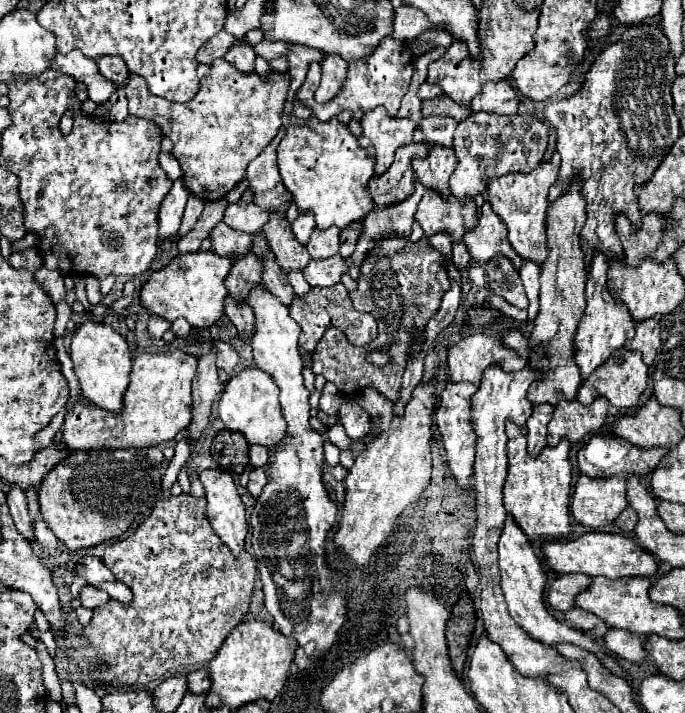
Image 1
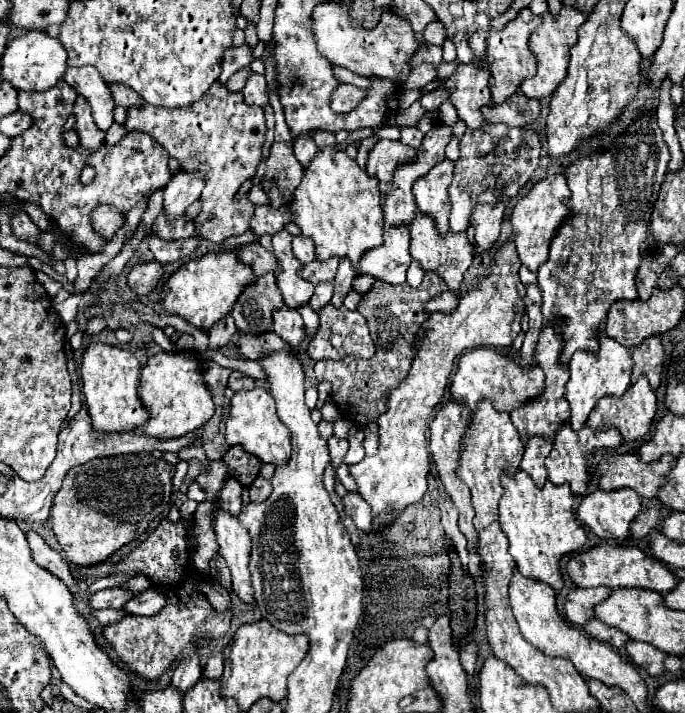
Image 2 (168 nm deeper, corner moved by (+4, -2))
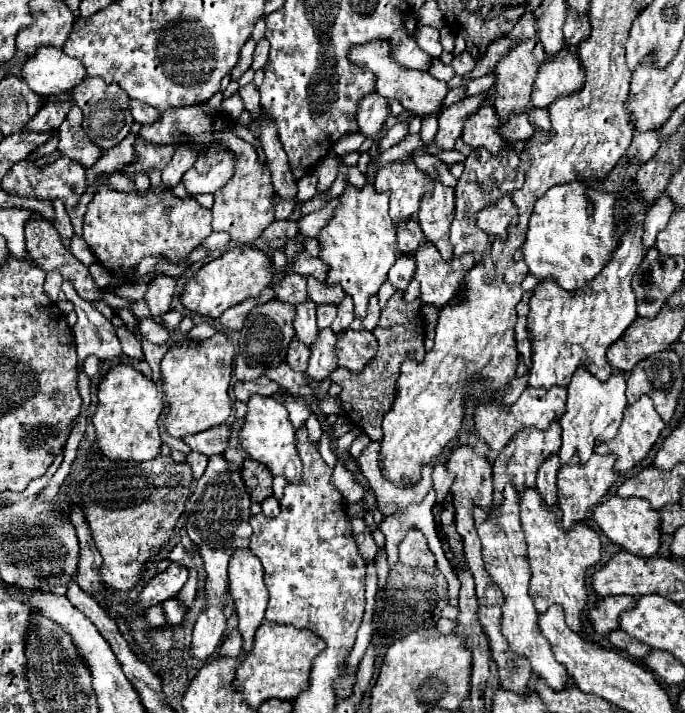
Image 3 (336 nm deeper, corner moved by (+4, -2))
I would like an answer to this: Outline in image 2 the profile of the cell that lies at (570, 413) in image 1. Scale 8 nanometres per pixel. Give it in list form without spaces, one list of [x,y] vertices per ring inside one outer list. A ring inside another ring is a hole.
[[[564,425],[558,429],[556,437],[554,437],[554,449],[546,459],[546,469],[548,469],[548,481],[552,481],[554,485],[570,485],[570,491],[574,497],[586,495],[588,483],[590,483],[590,475],[592,475],[592,457],[596,451],[602,449],[616,449],[624,443],[624,439],[620,437],[620,433],[616,429],[610,431],[594,431],[590,427],[584,427],[580,431],[574,431],[570,425]]]

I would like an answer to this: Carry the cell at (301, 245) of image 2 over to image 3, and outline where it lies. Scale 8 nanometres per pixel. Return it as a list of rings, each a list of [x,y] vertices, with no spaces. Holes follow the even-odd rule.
[[[308,257],[308,259],[296,259],[294,261],[296,263],[296,269],[300,269],[300,275],[312,275],[312,277],[316,277],[318,281],[324,281],[326,279],[326,271],[328,271],[328,265],[322,261],[322,259],[318,259],[318,257]]]

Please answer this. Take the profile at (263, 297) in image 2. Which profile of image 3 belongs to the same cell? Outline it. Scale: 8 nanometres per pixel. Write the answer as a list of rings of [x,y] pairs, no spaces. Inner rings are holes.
[[[272,299],[266,303],[258,303],[252,307],[252,311],[246,317],[244,327],[240,329],[240,347],[236,355],[236,367],[234,375],[240,381],[252,381],[258,379],[264,373],[264,367],[282,363],[286,359],[288,343],[294,337],[292,331],[292,315],[294,307],[290,303],[284,303],[280,299]]]

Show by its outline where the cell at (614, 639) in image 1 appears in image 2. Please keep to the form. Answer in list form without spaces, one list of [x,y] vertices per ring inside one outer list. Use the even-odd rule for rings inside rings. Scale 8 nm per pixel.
[[[628,641],[626,653],[628,653],[628,657],[634,661],[636,667],[644,669],[644,671],[650,673],[652,677],[664,673],[666,653],[662,653],[660,649],[652,647],[652,645],[648,645],[648,643],[642,643],[642,641]]]

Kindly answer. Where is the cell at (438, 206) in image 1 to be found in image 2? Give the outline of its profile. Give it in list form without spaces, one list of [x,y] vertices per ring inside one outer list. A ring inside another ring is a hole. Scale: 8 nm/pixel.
[[[416,217],[414,223],[410,225],[410,255],[420,263],[424,271],[436,271],[448,285],[452,293],[460,293],[460,285],[464,279],[466,269],[472,265],[474,259],[474,249],[472,243],[468,241],[466,233],[446,233],[446,237],[440,237],[436,231],[436,223],[430,217]]]

